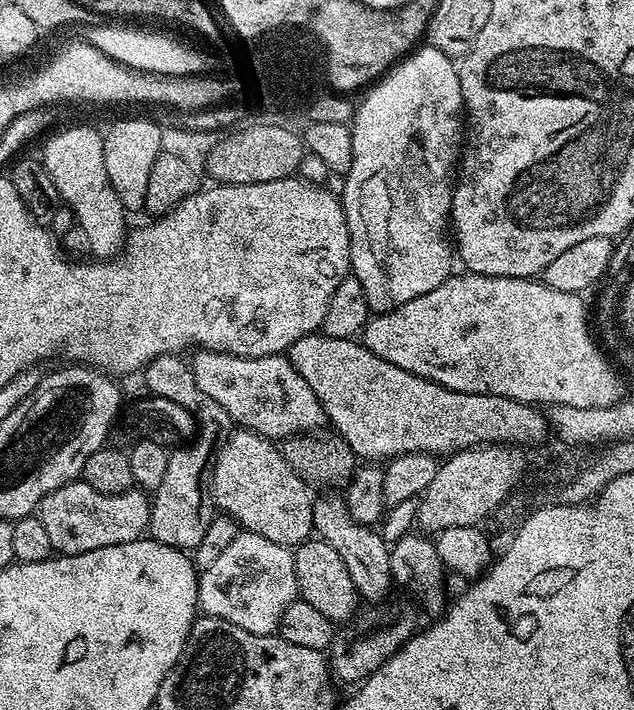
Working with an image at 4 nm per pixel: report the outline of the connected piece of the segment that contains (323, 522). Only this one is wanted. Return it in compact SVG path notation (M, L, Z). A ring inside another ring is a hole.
M320 494L315 497L312 506L314 510L312 526L315 535L330 546L334 546L334 550L338 550L342 562L346 562L346 570L350 570L350 582L354 582L356 595L361 601L384 600L388 596L388 591L394 588L389 545L375 527L354 522L354 518L350 518L347 499L343 495L336 495L340 494Z

